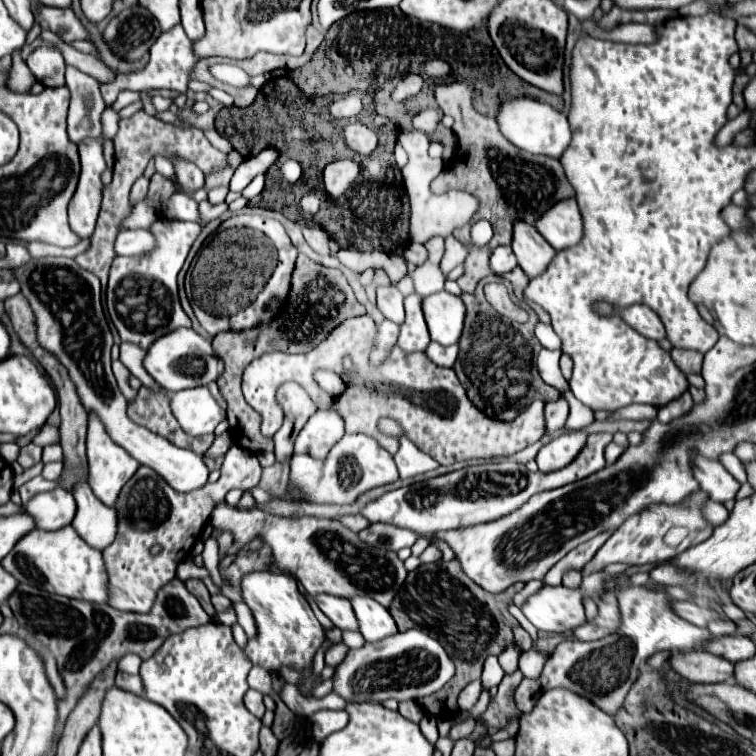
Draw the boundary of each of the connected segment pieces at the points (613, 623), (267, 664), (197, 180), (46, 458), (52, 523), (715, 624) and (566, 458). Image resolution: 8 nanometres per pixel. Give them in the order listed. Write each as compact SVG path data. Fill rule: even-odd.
M605 593L603 599L597 601L597 607L599 607L597 617L573 631L575 639L595 641L605 635L611 635L619 627L619 607L617 607L615 593Z
M253 571L241 579L241 595L253 613L257 635L247 641L243 653L253 665L269 673L281 673L281 667L301 673L297 687L313 675L313 657L325 641L325 629L313 615L307 599L299 593L297 583L289 575L273 575L267 571Z
M173 159L173 165L175 165L175 171L177 171L179 185L187 193L187 197L191 197L197 189L205 187L203 173L193 163L187 163L183 159Z
M60 444L46 446L45 448L43 448L43 450L44 452L42 454L41 461L44 464L57 460L63 460L63 451Z
M57 487L55 491L39 493L25 505L25 511L35 519L43 531L57 531L71 525L77 505L69 491Z
M717 619L717 621L709 621L707 623L709 631L715 635L715 637L723 637L723 635L735 635L737 633L737 627L733 621L723 621L723 619Z
M573 431L573 433L563 433L551 443L547 443L535 457L539 471L555 471L571 463L571 459L577 457L577 453L585 445L585 431Z

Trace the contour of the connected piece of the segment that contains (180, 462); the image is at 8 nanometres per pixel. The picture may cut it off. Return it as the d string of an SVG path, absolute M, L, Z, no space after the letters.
M65 257L31 259L29 263L13 271L21 283L21 293L29 299L31 309L37 317L37 339L41 347L55 353L59 361L67 367L71 379L75 381L81 403L87 411L95 411L101 417L111 439L141 465L155 469L175 491L191 493L205 487L209 479L209 469L205 463L193 465L193 457L199 457L195 455L195 451L175 447L165 437L135 425L127 417L127 399L119 391L111 373L109 353L113 345L113 335L101 307L99 279L95 279L93 273L81 269L73 259Z

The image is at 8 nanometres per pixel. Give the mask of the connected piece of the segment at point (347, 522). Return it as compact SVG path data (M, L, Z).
M341 515L341 517L337 517L337 521L341 521L345 527L349 527L355 533L369 525L369 521L363 515Z

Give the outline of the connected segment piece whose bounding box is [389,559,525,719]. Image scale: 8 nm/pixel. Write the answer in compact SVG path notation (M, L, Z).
M435 561L419 565L411 571L389 605L391 617L395 619L399 632L407 629L421 629L447 649L449 657L455 661L455 677L435 695L417 699L427 715L449 719L449 713L457 713L459 693L475 679L481 677L483 663L489 655L499 655L507 643L513 641L513 617L507 611L513 595L523 589L525 583L515 583L503 593L489 593L467 579L465 571L459 567L459 561Z

